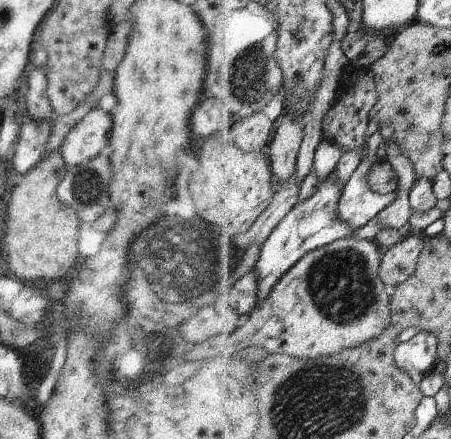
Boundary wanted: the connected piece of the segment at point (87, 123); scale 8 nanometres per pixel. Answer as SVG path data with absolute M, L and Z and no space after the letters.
M95 108L86 114L65 136L60 154L68 169L96 158L108 145L113 127L111 113Z

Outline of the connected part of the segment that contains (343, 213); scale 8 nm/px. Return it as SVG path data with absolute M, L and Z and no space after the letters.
M380 131L368 137L368 155L347 182L344 196L340 200L340 218L350 222L355 229L365 227L376 214L388 208L393 198L397 198L397 195L378 194L370 188L370 167L380 160L379 153L384 142L384 132Z

